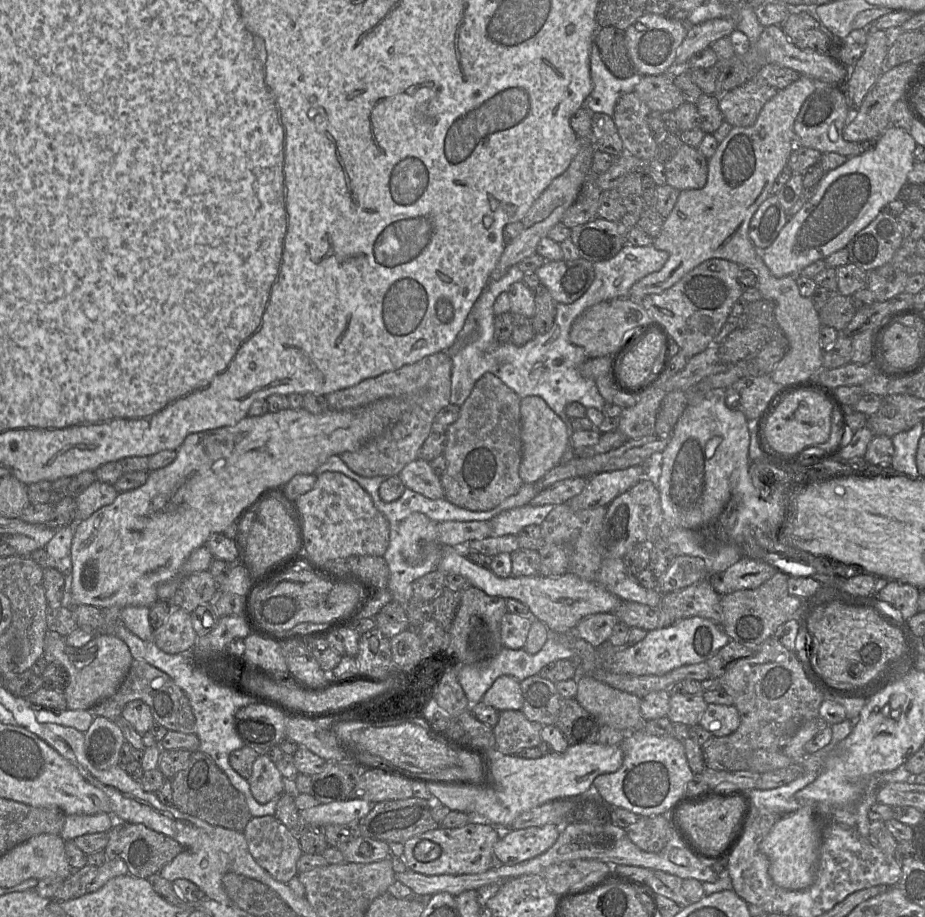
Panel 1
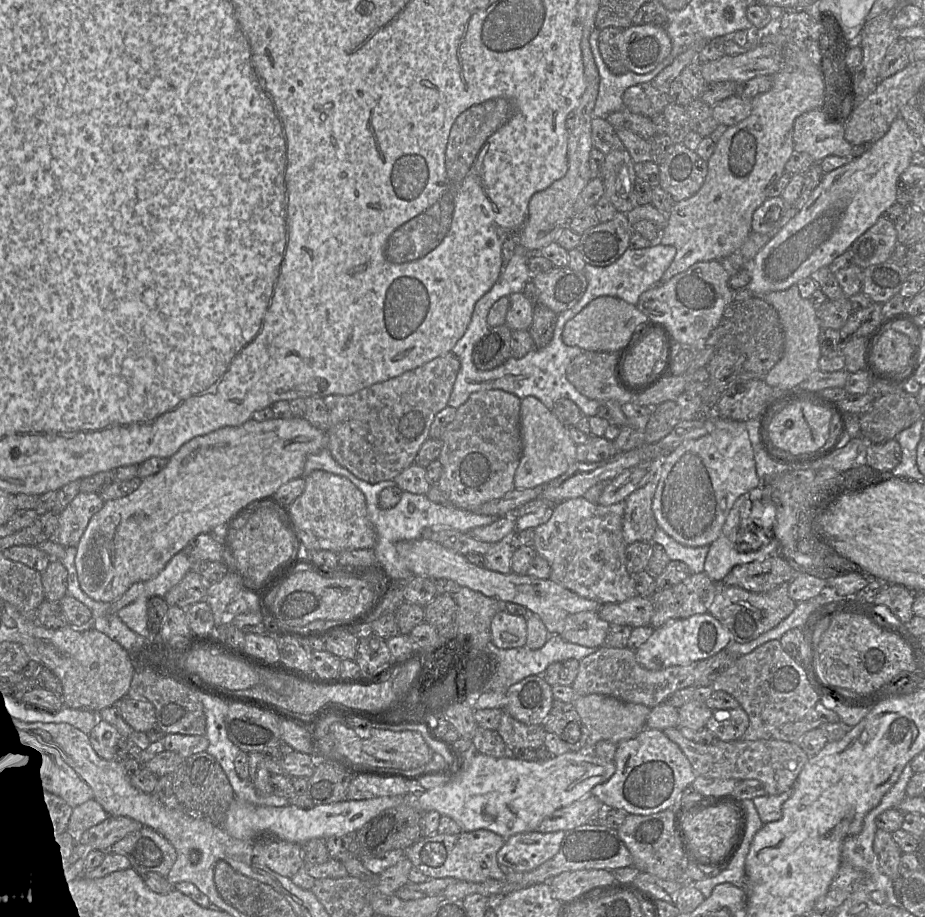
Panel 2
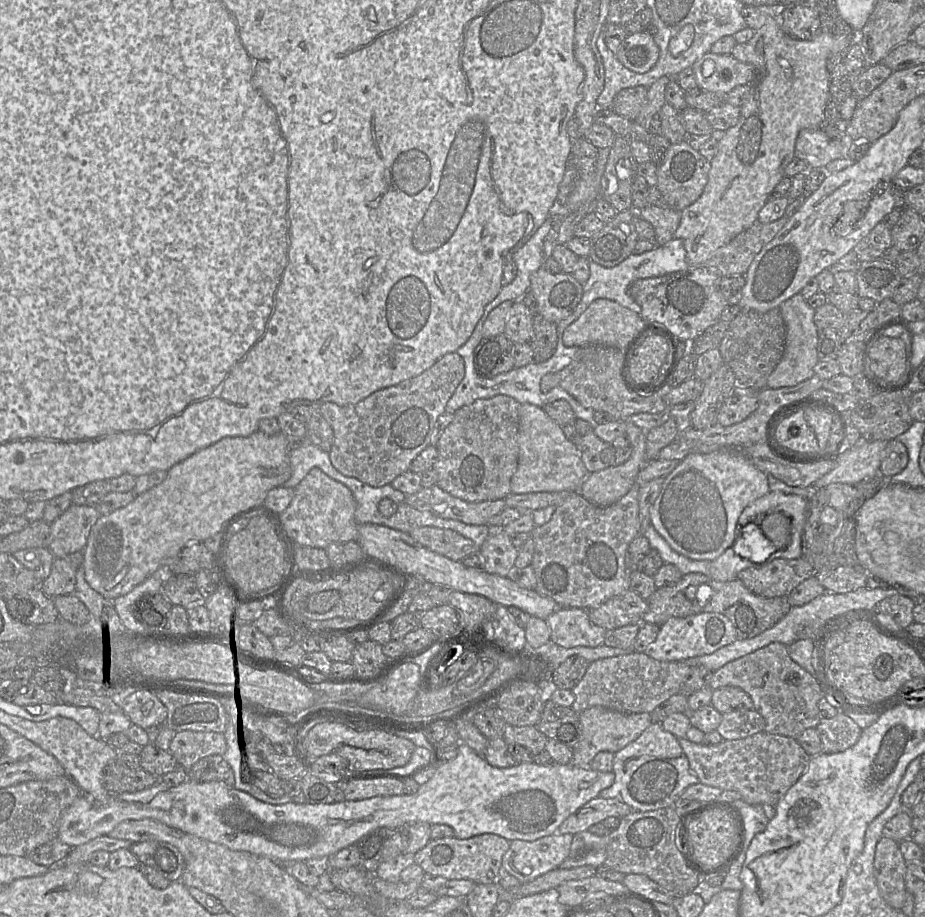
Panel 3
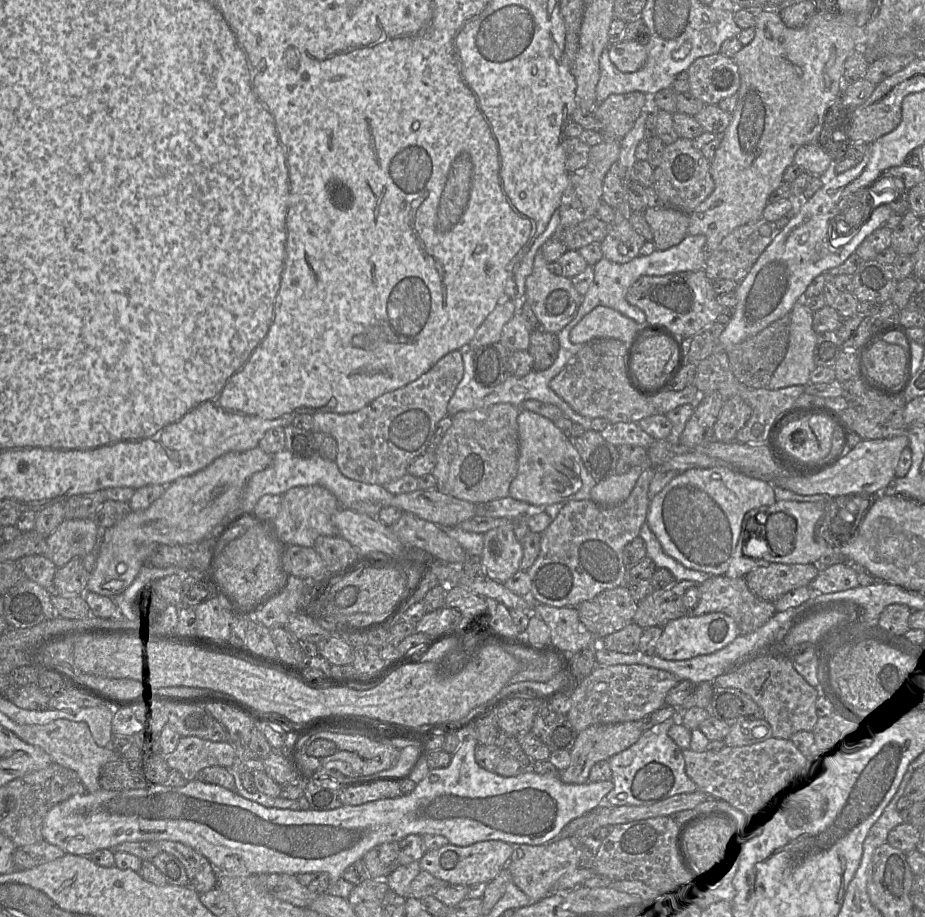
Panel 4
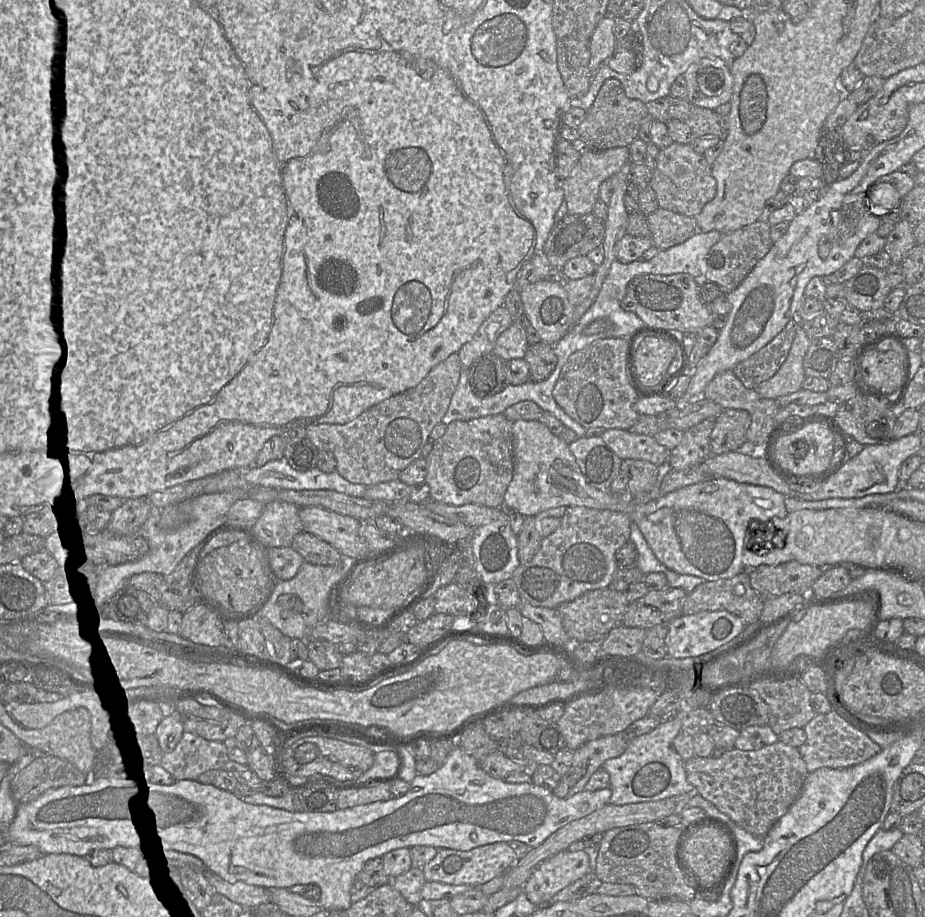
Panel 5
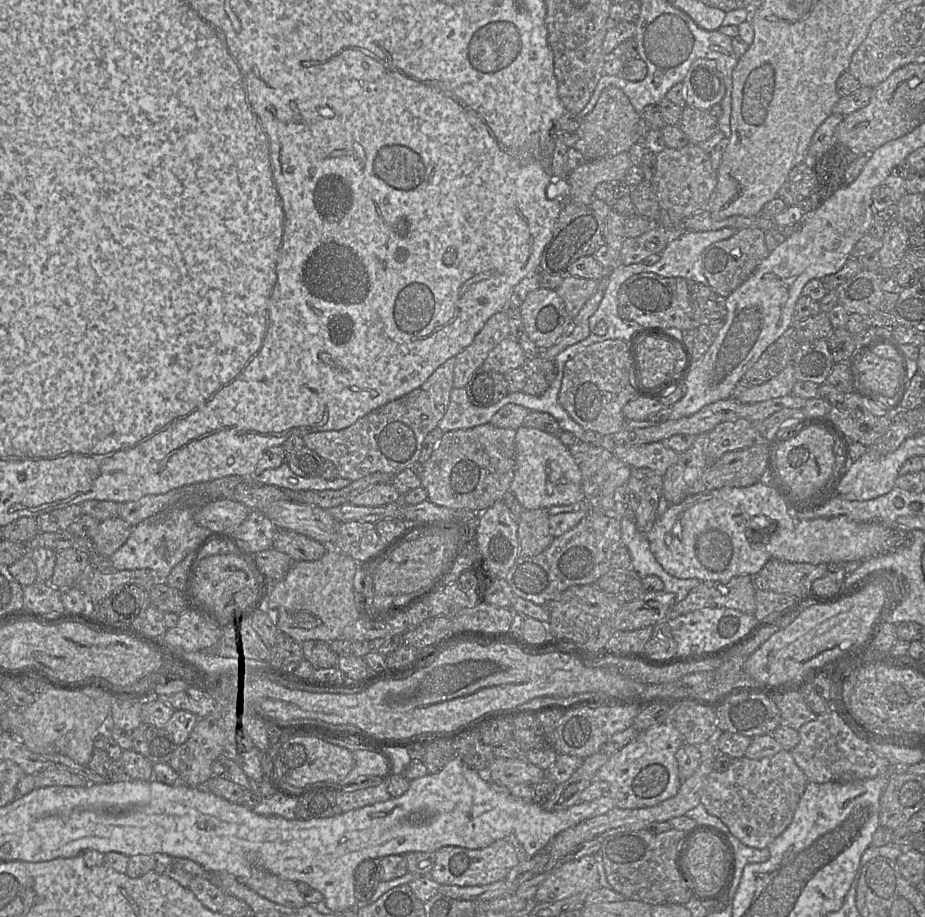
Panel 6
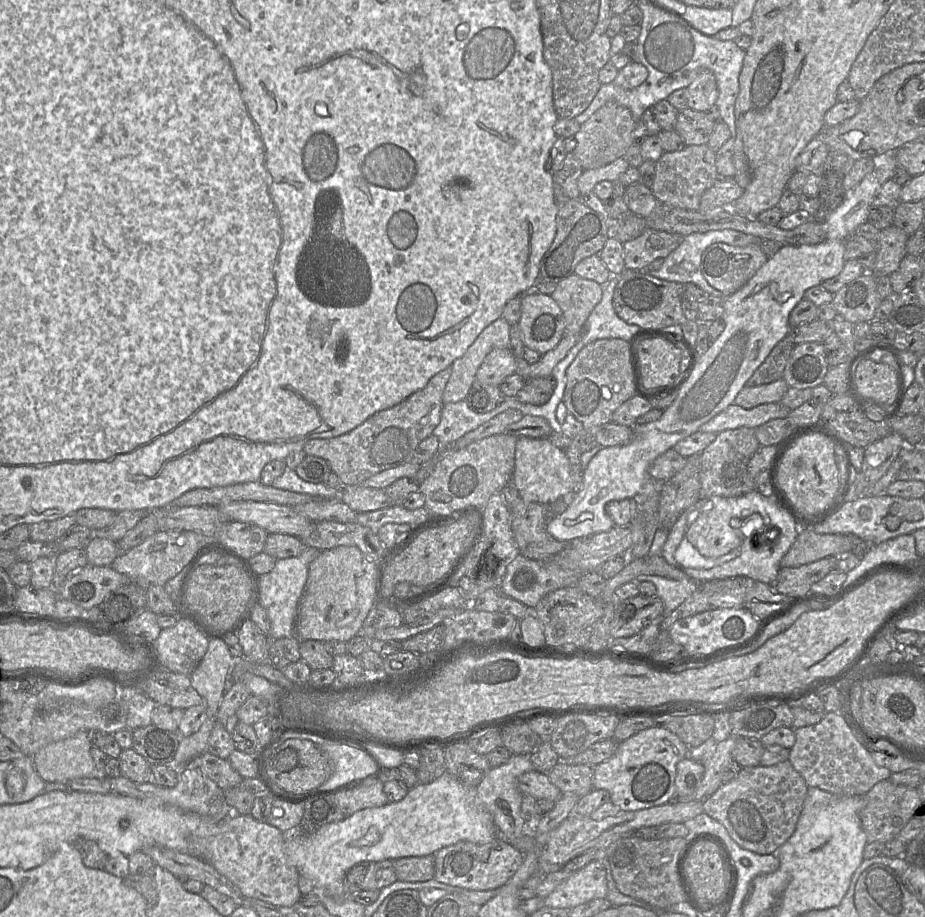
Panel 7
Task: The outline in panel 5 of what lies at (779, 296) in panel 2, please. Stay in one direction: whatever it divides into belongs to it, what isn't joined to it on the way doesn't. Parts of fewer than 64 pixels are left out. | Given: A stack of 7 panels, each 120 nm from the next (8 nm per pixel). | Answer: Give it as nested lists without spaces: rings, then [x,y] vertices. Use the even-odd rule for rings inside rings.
[[[799,326],[785,362],[770,379],[756,387],[757,392],[765,398],[777,399],[802,389],[806,378],[803,360],[810,343],[811,339]]]

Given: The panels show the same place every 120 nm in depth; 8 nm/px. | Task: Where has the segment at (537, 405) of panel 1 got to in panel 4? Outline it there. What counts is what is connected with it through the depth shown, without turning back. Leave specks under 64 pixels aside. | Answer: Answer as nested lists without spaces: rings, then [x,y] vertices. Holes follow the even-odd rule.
[[[521,409],[517,422],[518,470],[508,495],[528,503],[532,510],[559,502],[589,499],[597,482],[586,470],[571,440],[550,419],[529,410]]]

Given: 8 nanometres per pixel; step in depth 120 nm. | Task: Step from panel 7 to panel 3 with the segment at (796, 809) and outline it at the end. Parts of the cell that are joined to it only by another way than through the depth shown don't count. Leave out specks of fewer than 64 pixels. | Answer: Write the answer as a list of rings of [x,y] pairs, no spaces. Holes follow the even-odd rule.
[[[766,732],[710,746],[695,744],[686,738],[678,739],[678,743],[700,783],[723,791],[736,791],[741,800],[750,805],[775,806],[806,771],[810,761],[810,756],[795,739]]]

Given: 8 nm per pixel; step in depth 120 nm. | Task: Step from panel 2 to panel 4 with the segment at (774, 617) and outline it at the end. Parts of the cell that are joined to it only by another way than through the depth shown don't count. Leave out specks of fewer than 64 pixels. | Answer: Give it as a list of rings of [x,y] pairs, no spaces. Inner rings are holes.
[[[726,575],[710,576],[699,584],[698,603],[690,612],[693,615],[722,612],[730,616],[736,623],[739,634],[748,634],[764,625],[775,613],[774,601],[757,597],[748,588],[744,577],[730,578]]]

